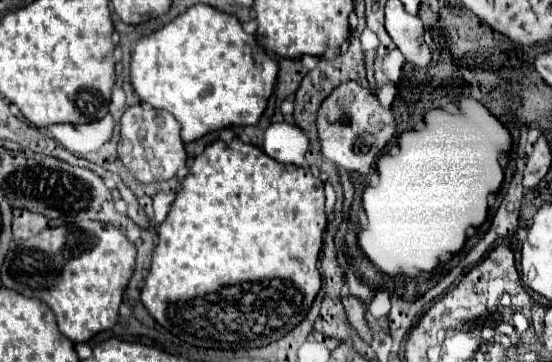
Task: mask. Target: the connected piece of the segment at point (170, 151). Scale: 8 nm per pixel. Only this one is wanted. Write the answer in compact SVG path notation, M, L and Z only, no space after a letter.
M146 105L130 107L120 121L120 143L118 143L118 157L130 169L130 173L142 181L168 181L172 179L184 165L186 165L186 149L180 137L178 121L166 113L164 109L152 109Z

